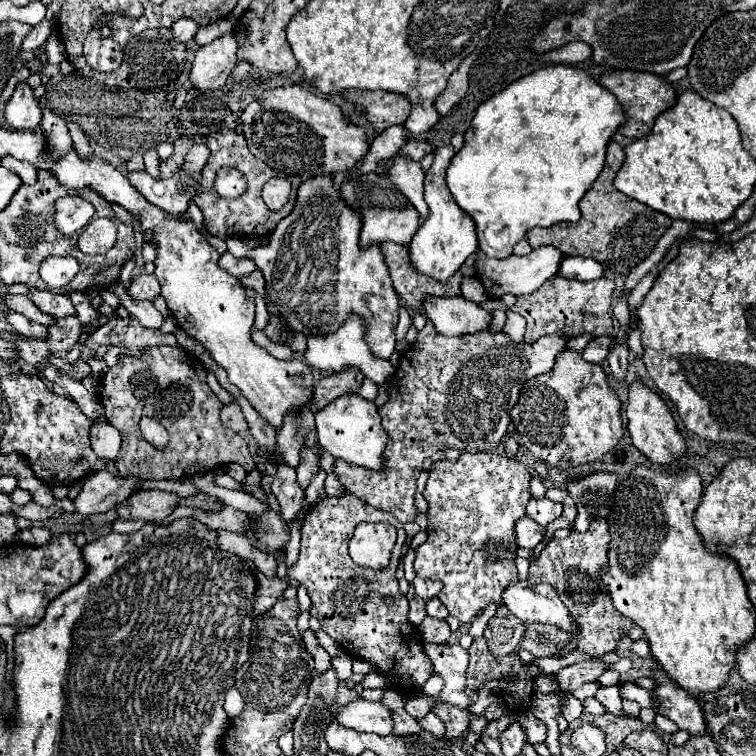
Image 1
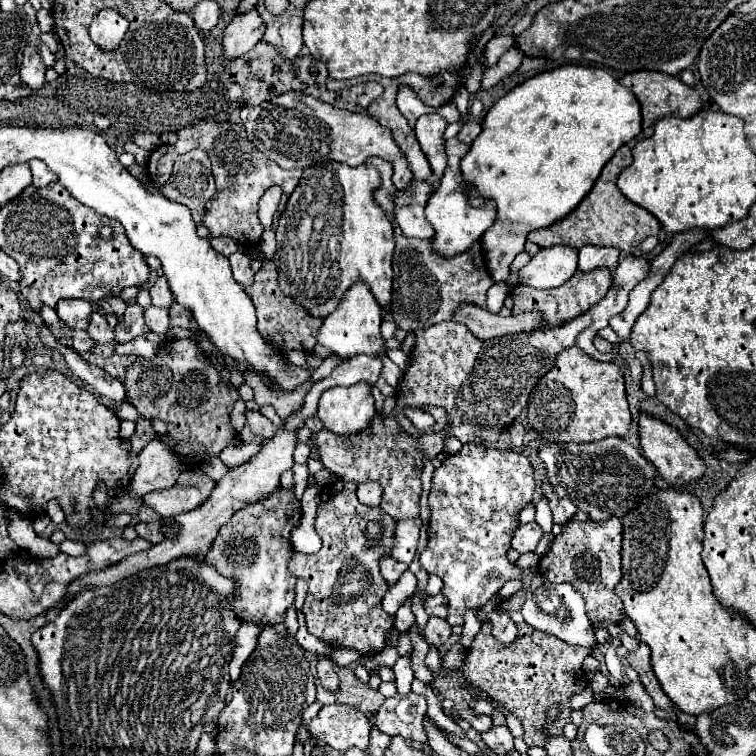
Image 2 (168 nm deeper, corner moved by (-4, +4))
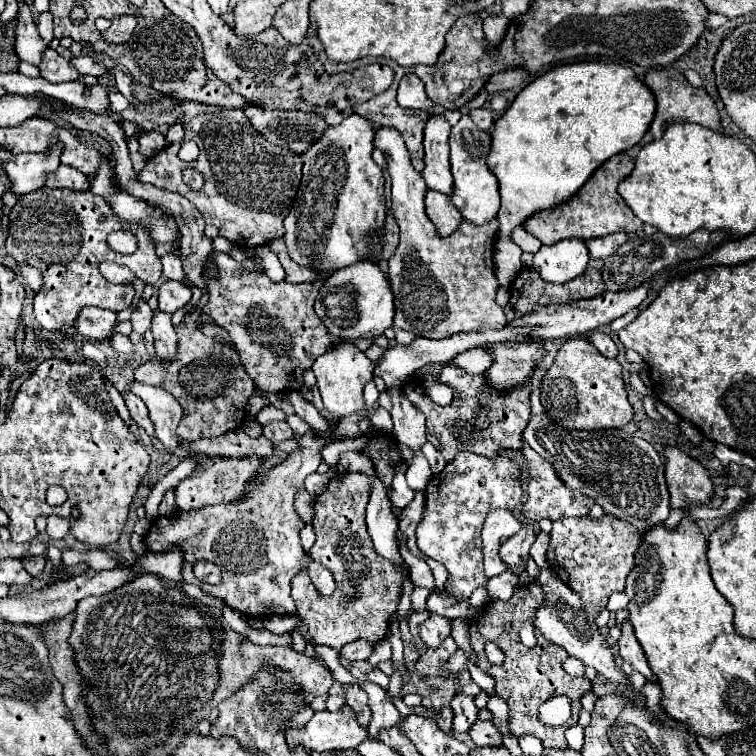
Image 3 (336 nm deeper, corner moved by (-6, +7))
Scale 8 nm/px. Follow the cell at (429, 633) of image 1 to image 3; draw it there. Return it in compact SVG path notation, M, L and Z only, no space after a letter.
M432 614L426 622L420 624L420 638L428 648L438 648L450 636L450 628L450 620Z

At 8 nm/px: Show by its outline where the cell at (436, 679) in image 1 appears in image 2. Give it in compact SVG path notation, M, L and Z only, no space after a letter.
M410 693L408 697L394 695L380 705L372 721L382 733L390 737L400 735L404 739L416 739L426 743L426 731L422 727L424 713L426 713L424 695L416 695L416 693Z

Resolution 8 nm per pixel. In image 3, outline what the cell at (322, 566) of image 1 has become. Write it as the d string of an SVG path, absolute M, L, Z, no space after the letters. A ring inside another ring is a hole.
M362 472L338 474L330 480L328 488L320 496L316 496L316 502L314 502L314 522L312 522L312 526L314 526L316 542L312 546L312 560L316 560L316 562L328 566L328 570L332 570L332 574L336 578L334 594L322 596L314 588L314 584L310 582L306 572L296 574L294 580L292 580L292 598L296 602L298 616L302 618L302 622L308 628L310 638L314 640L314 644L326 644L326 646L332 646L338 652L344 644L354 642L358 638L364 638L372 644L386 638L388 620L398 608L398 596L402 592L402 576L408 576L408 572L402 572L402 568L390 564L390 560L382 560L382 556L378 556L374 552L370 534L366 532L366 522L364 522L364 508L366 508L366 502L368 502L368 486L370 486L370 478ZM354 592L358 594L358 600L346 602L346 606L342 606L344 596L350 596Z

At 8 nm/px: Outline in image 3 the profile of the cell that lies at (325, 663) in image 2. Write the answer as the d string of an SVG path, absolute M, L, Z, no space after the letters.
M346 686L346 704L350 704L350 708L356 708L358 724L368 728L368 724L370 724L370 706L368 706L366 692L360 686Z

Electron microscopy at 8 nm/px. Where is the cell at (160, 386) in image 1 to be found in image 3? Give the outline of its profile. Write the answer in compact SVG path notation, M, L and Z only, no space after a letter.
M192 310L176 328L178 352L172 362L148 360L134 372L138 382L164 388L182 404L184 416L178 426L178 436L190 442L236 430L244 422L248 398L256 392L256 386L246 374L238 352L228 342L216 342L198 330L196 322L200 316L202 310Z

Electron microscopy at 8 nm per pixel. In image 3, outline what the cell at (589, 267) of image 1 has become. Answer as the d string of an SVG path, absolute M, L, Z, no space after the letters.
M616 232L612 236L602 236L602 238L592 238L586 240L586 246L590 250L590 258L606 258L610 256L618 246L622 246L628 240L626 232Z

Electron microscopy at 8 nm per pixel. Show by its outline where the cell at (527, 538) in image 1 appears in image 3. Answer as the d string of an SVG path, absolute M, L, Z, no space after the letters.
M526 526L500 546L500 558L506 564L506 570L514 572L516 576L520 576L526 570L526 562L530 558L528 550L534 540L536 540L534 528Z

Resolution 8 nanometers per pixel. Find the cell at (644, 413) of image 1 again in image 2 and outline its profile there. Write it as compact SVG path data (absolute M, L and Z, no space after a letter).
M640 413L638 419L638 427L640 427L640 447L642 447L642 455L656 467L656 471L672 485L672 487L680 487L686 485L690 481L696 481L704 475L706 467L704 461L698 457L698 453L690 447L690 443L678 433L676 427L664 423L662 419L648 415L648 413Z

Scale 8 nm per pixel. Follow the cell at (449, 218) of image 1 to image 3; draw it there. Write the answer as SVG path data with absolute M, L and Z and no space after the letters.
M464 114L462 120L452 128L450 134L450 162L454 174L454 194L452 204L462 212L464 220L474 224L490 222L500 210L500 194L498 194L498 180L486 168L486 156L490 152L492 136L488 130L480 130L474 122Z

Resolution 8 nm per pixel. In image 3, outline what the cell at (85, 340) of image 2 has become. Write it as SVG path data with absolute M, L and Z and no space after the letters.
M116 334L108 344L110 344L114 350L124 352L124 354L132 354L132 352L134 352L134 344L132 344L132 340L130 340L128 336L124 336L124 334Z

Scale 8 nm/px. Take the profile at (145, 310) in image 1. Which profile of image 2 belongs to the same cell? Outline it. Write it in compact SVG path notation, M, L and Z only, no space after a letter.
M152 305L144 311L144 321L150 327L150 331L154 331L158 335L166 335L166 331L168 331L168 309Z

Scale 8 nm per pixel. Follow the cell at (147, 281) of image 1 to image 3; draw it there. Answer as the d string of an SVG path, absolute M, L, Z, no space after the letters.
M168 280L158 288L158 300L160 300L158 310L174 314L176 310L184 308L190 302L190 298L192 298L192 290L190 288L186 288L182 282Z

